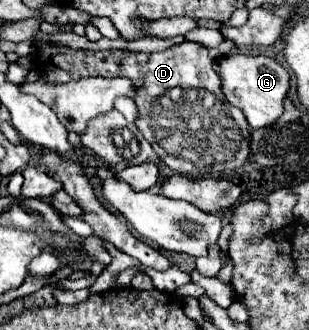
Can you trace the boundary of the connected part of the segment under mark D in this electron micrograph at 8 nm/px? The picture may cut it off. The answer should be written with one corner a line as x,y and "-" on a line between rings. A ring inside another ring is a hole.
183,41
181,45
173,45
161,53
137,53
137,51
119,51
119,49
115,51
77,51
77,49
63,47
63,45
39,45
37,61
41,61
41,69
47,73
47,79
51,81
69,81
69,79
81,79
81,77
127,77
131,79
133,85
137,87
137,95
133,97
137,105
135,125
152,145
157,157
160,157
161,161
175,173
185,173
191,177
215,177
223,171
241,167
253,155
249,147
247,119
237,107
227,103
225,95
221,93
221,79
213,69
213,59
201,43
-
167,117
189,117
187,121
191,123
177,121
177,129
167,129

